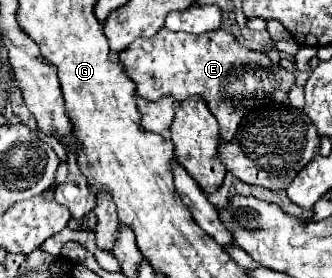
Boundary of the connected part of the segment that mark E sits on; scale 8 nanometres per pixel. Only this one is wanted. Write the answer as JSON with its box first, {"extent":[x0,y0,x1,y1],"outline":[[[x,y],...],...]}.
{"extent":[118,28,296,142],"outline":[[[160,28],[154,38],[138,38],[118,54],[128,76],[138,84],[138,96],[156,102],[172,96],[182,102],[188,96],[200,96],[220,124],[220,138],[232,142],[244,116],[264,102],[288,102],[288,92],[296,84],[292,72],[274,66],[262,52],[242,46],[230,32],[216,30],[200,36],[170,32]]]}

